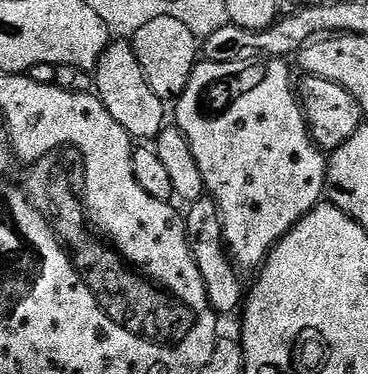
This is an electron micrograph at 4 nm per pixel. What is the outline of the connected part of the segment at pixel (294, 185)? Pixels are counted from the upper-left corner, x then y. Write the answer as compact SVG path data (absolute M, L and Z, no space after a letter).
M258 57L256 60L238 60L231 64L215 64L214 62L198 61L191 72L191 80L187 80L187 88L182 92L180 98L176 99L177 119L175 125L183 132L187 144L191 144L191 156L195 156L195 164L199 164L199 172L203 172L203 184L208 197L212 198L221 213L221 235L225 238L225 245L229 251L229 257L242 271L253 270L264 266L265 259L273 251L283 235L307 212L311 212L322 201L326 193L325 167L327 158L323 151L313 141L309 133L309 125L305 123L305 111L299 97L298 87L293 86L293 74L289 71L290 63L284 58Z

